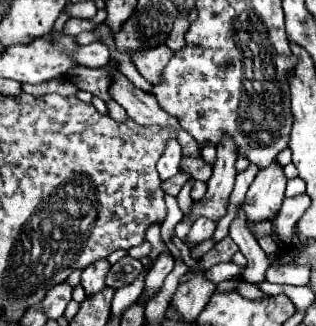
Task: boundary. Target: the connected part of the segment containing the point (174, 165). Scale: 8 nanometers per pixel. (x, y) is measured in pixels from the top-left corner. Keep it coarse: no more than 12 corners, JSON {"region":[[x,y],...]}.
{"region":[[176,139],[166,143],[158,159],[160,179],[180,171],[182,149]]}

